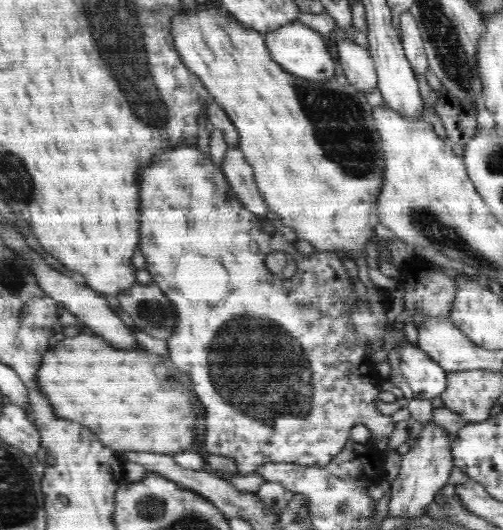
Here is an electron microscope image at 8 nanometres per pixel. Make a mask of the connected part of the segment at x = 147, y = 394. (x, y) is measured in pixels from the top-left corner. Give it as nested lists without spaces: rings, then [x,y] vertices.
[[[83,333],[77,337],[67,337],[45,355],[37,371],[37,384],[41,394],[45,395],[49,404],[57,411],[57,416],[61,415],[69,421],[89,427],[101,443],[117,453],[152,452],[175,455],[191,451],[193,447],[197,425],[197,410],[191,400],[196,395],[193,382],[189,374],[173,367],[168,358],[163,359],[149,351],[121,351],[111,347],[101,337]]]

